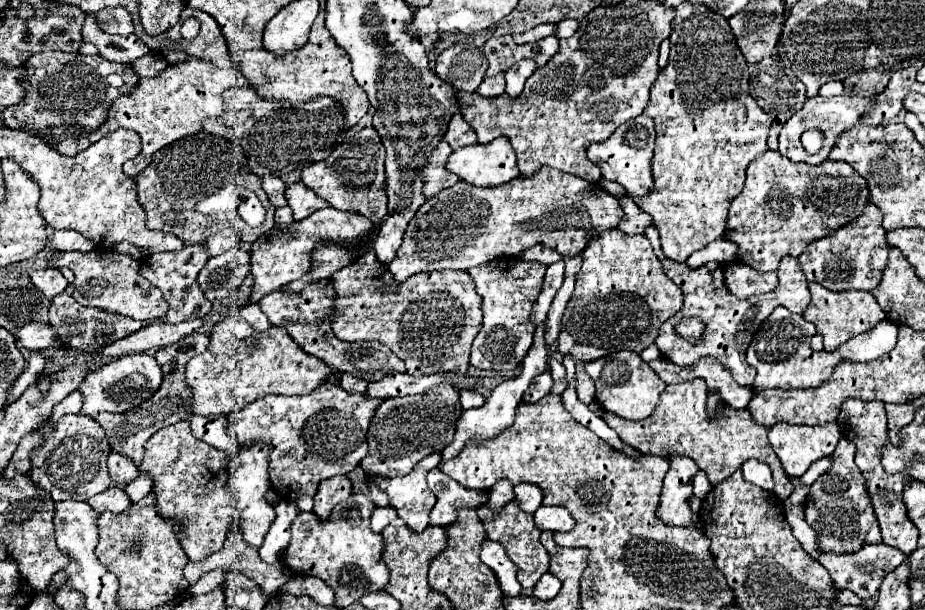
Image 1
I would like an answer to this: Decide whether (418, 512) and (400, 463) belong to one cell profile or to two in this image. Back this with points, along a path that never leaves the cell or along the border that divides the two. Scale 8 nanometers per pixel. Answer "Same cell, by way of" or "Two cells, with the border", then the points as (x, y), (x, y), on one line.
Two cells, with the border (389, 506), (389, 497), (387, 493), (384, 493), (379, 488), (377, 478), (393, 479), (394, 477), (403, 477), (410, 473), (421, 460), (438, 451)

